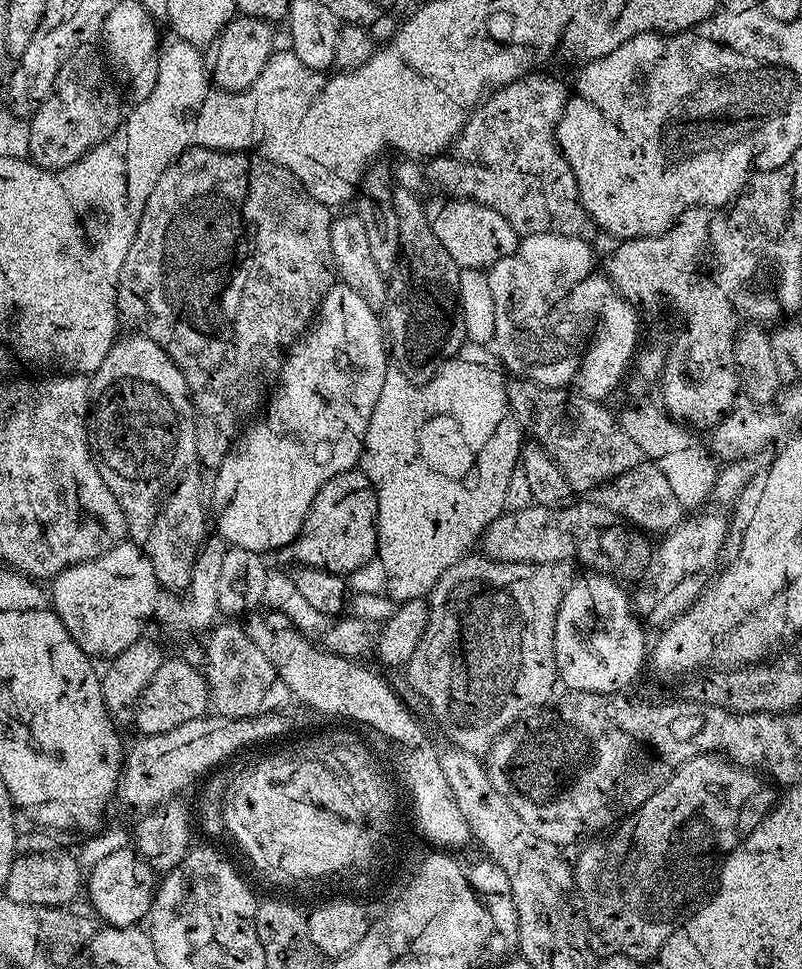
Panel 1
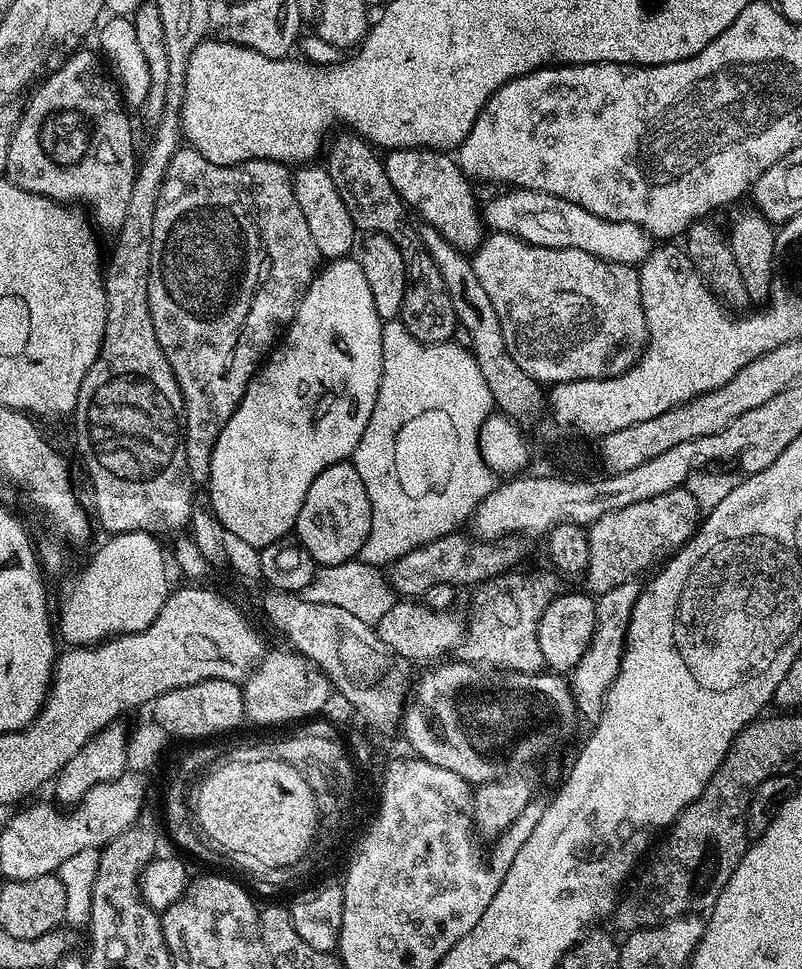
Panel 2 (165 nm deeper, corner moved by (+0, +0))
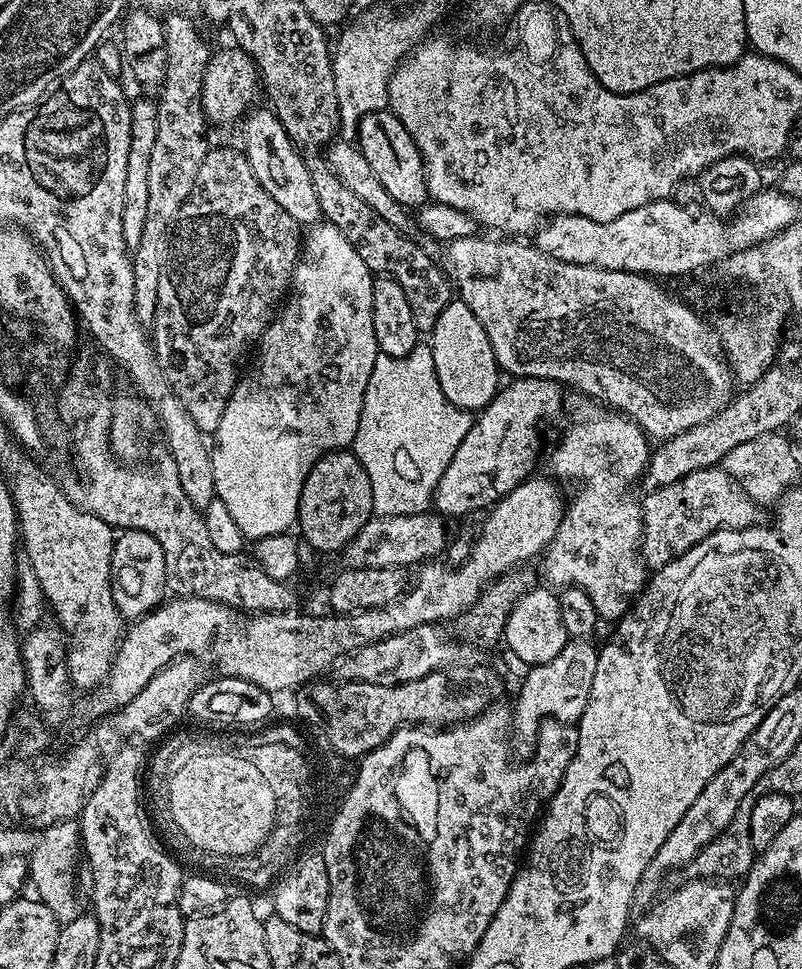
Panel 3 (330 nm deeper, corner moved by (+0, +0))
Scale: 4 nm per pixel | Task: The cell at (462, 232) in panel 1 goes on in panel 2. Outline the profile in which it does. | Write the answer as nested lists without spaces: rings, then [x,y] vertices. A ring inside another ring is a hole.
[[[394,148],[383,157],[383,162],[386,178],[390,178],[390,186],[394,186],[401,201],[411,211],[413,208],[424,224],[434,226],[450,246],[472,254],[484,243],[486,225],[478,204],[476,208],[473,181],[464,175],[459,163],[449,153],[435,152],[433,148]]]

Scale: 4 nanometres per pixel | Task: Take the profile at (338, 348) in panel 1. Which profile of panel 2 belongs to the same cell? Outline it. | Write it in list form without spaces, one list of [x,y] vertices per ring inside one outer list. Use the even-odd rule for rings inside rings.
[[[345,258],[342,260],[333,260],[325,263],[323,267],[316,273],[316,277],[310,282],[310,286],[304,292],[304,296],[300,300],[298,310],[294,314],[291,324],[288,325],[286,331],[283,333],[282,339],[273,347],[272,351],[268,353],[263,364],[256,370],[255,376],[246,386],[246,394],[242,394],[242,402],[238,402],[238,410],[234,410],[234,414],[230,414],[230,422],[226,422],[226,426],[222,426],[222,434],[218,434],[218,438],[214,442],[214,454],[210,458],[210,478],[206,485],[208,497],[212,500],[214,506],[214,514],[218,514],[218,518],[222,522],[225,532],[230,534],[238,534],[238,538],[242,538],[242,542],[250,542],[250,546],[255,548],[265,548],[267,544],[274,544],[285,539],[284,536],[293,531],[296,526],[296,519],[302,510],[302,502],[306,502],[306,490],[310,490],[310,486],[314,482],[314,478],[318,478],[318,474],[322,474],[322,470],[326,470],[335,464],[345,463],[351,457],[352,451],[358,446],[358,442],[362,438],[362,430],[366,430],[366,422],[370,422],[370,414],[374,414],[374,402],[378,398],[378,386],[382,382],[382,321],[378,310],[374,310],[374,297],[370,294],[370,285],[366,283],[366,274],[362,274],[362,266],[359,259]]]

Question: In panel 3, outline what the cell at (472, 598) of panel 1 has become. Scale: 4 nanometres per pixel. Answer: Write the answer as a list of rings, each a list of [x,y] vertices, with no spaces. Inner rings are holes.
[[[720,466],[694,470],[694,474],[686,474],[686,478],[670,482],[670,486],[662,486],[647,493],[643,497],[642,507],[642,551],[645,565],[652,570],[686,554],[686,550],[690,550],[719,528],[751,528],[761,519],[761,509],[756,501],[751,500],[746,490],[742,490],[742,486],[738,486],[738,482],[734,482],[734,478],[730,478],[730,474]]]

